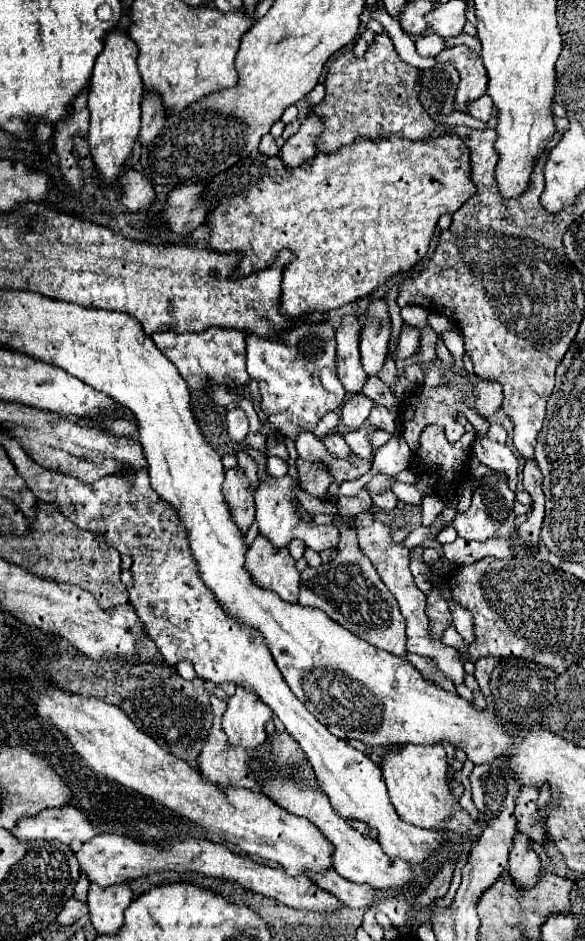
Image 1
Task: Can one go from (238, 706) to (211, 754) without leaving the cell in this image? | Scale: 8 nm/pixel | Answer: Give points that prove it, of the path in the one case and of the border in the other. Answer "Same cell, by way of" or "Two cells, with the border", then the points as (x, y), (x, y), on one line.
Two cells, with the border (236, 685), (236, 692), (229, 698), (227, 710), (223, 714), (222, 727), (231, 744), (242, 746), (248, 751)

